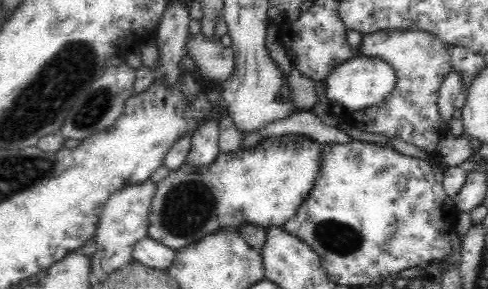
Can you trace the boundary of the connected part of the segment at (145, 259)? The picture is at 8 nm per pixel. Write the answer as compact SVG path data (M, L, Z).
M149 236L140 239L132 249L132 261L153 269L166 270L172 264L176 250Z

